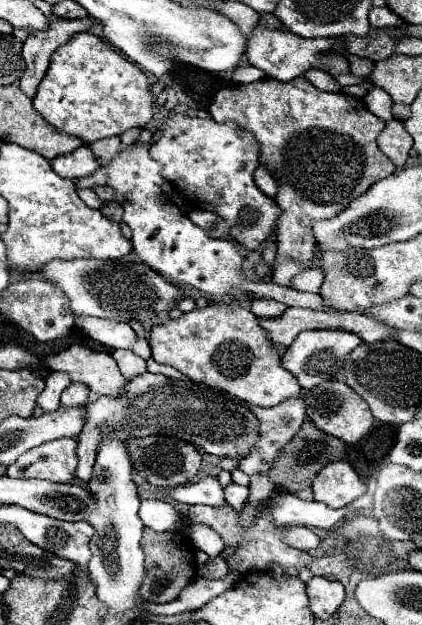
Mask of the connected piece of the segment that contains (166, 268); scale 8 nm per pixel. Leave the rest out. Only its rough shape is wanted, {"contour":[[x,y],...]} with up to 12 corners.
{"contour":[[147,143],[107,167],[137,257],[213,299],[233,289],[325,311],[321,295],[249,281],[213,239],[161,195]]}

